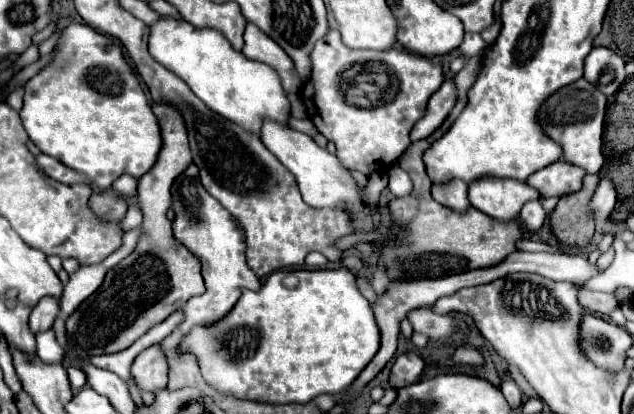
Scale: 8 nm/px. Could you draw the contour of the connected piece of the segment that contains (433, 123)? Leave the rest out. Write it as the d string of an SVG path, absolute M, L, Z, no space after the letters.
M447 78L441 88L429 98L427 104L427 112L425 116L413 126L411 130L411 140L423 140L427 138L433 130L437 130L441 126L441 122L449 116L449 112L453 110L453 106L457 104L459 94L457 94L457 86L451 78Z

